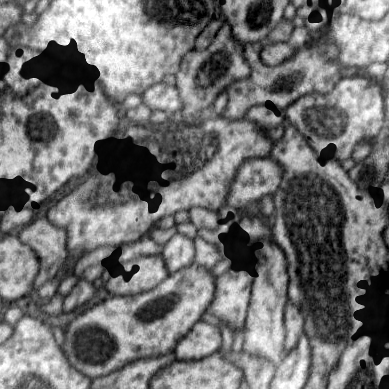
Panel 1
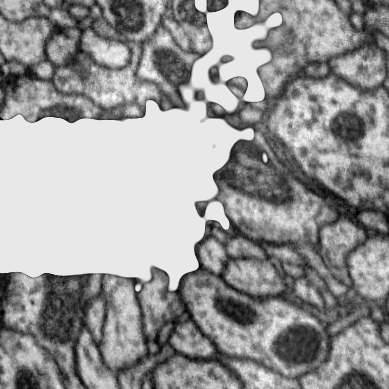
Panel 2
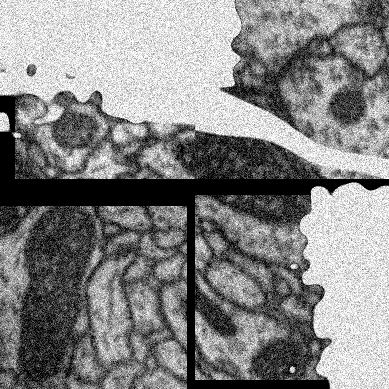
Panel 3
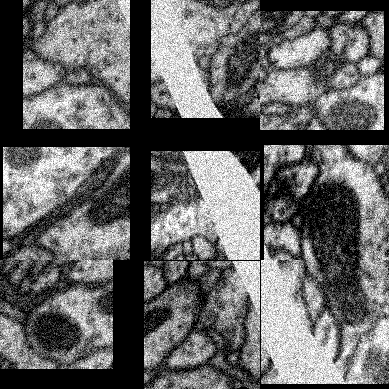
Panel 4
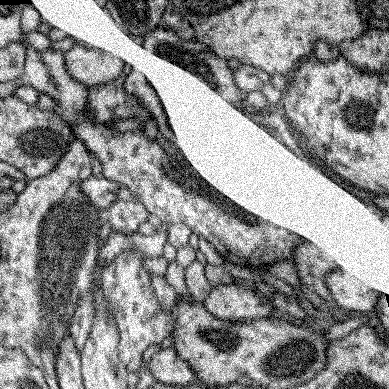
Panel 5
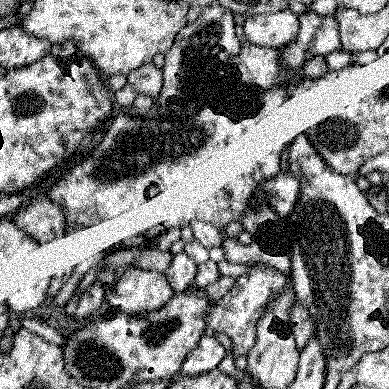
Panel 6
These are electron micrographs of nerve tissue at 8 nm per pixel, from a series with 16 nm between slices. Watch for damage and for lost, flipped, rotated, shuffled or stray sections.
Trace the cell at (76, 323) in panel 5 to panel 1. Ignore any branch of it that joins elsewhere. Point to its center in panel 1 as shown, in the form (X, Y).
(294, 322)

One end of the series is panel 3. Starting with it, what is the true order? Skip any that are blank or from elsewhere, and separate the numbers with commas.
3, 1, 2, 4, 6, 5

